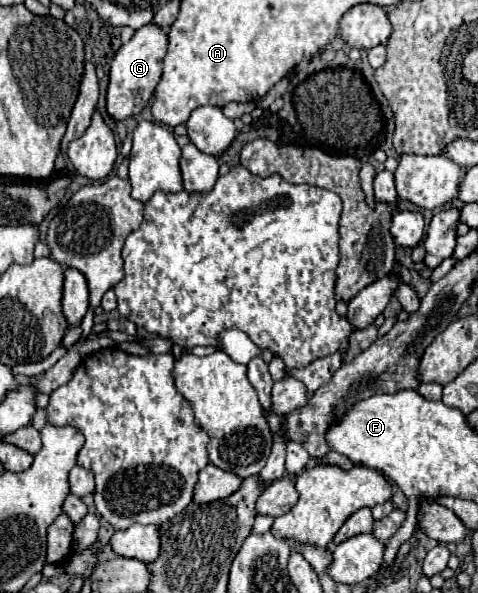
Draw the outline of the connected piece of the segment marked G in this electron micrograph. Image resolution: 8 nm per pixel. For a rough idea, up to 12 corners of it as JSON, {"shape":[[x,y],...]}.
{"shape":[[140,27],[110,63],[106,109],[140,113],[162,77],[168,33]]}

